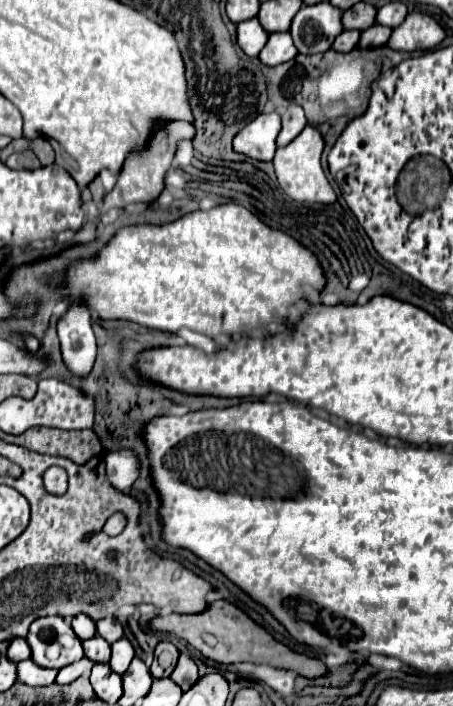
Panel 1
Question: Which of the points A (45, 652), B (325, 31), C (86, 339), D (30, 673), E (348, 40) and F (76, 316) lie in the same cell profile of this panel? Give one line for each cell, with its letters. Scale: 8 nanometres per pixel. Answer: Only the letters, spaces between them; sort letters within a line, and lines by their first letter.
A
B
C F
D
E

